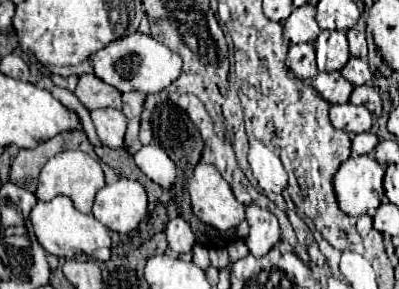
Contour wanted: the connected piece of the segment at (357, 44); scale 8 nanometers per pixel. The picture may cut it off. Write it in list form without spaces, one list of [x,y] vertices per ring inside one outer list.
[[[348,29],[348,43],[350,43],[350,53],[354,57],[366,59],[368,47],[366,47],[366,35],[360,33],[358,29]]]

